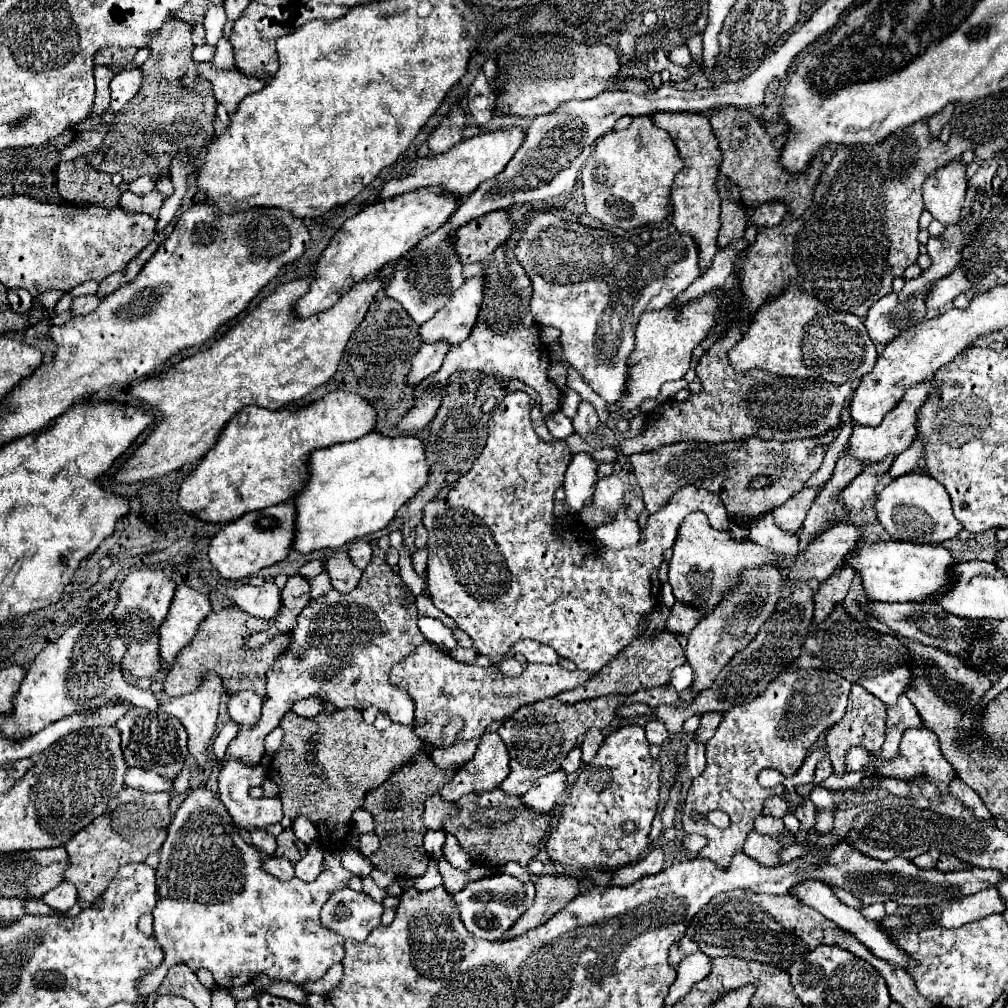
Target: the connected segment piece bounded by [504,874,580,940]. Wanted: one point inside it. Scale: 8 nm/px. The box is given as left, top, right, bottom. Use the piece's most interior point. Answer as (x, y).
(553, 893)

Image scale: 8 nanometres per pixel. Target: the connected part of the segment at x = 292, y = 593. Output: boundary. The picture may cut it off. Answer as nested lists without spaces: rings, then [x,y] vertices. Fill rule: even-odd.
[[[294,574],[288,578],[284,590],[282,590],[282,602],[284,602],[284,608],[282,612],[276,616],[276,622],[274,626],[268,630],[268,632],[262,632],[262,634],[256,634],[248,640],[248,646],[250,648],[256,648],[256,646],[262,646],[266,644],[274,634],[278,632],[288,632],[294,628],[296,624],[296,618],[300,614],[300,610],[310,602],[310,580],[300,576],[300,574]]]

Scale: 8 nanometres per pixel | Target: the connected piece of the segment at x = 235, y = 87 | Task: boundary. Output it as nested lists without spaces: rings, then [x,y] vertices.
[[[200,62],[198,72],[202,78],[212,82],[216,100],[220,104],[224,104],[230,114],[240,106],[240,100],[244,100],[244,96],[264,88],[262,80],[248,78],[240,70],[236,70],[234,66],[224,70],[224,68],[214,66],[212,62]]]

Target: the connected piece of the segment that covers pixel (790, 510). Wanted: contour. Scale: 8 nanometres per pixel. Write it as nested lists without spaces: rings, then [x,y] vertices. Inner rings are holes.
[[[802,488],[788,502],[778,506],[772,512],[772,516],[776,520],[776,526],[780,526],[786,532],[794,532],[796,534],[802,528],[804,516],[806,516],[806,512],[808,512],[808,508],[814,502],[818,492],[820,492],[820,488]]]

